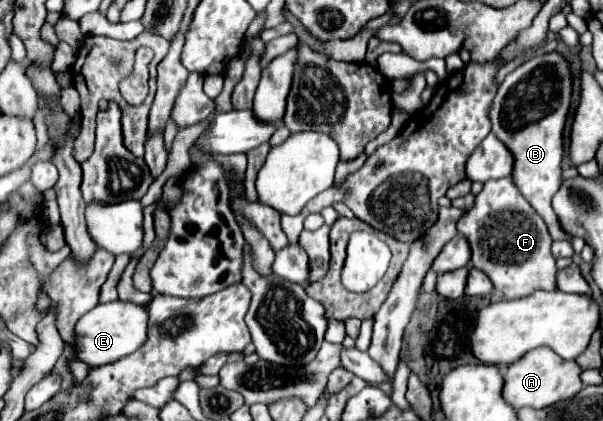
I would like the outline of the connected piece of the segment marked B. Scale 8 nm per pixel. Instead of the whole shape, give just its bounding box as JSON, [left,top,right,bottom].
[489,52,571,240]

